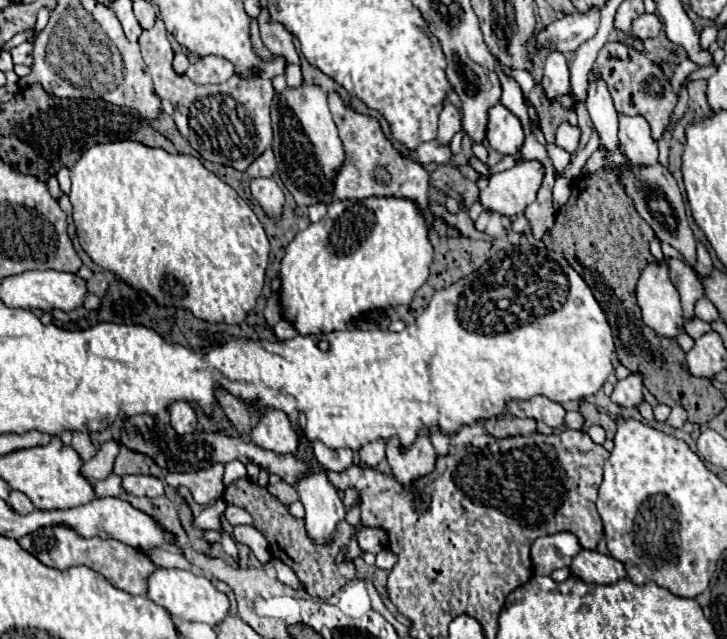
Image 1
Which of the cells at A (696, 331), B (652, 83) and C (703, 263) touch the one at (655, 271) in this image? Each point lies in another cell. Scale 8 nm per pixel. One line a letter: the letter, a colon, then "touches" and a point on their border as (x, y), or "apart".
A: touches (686, 331)
B: apart
C: apart

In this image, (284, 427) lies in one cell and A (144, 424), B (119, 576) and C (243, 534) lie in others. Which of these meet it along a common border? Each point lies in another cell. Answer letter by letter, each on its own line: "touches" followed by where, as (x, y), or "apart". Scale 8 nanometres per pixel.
A: touches (268, 449)
B: apart
C: apart

